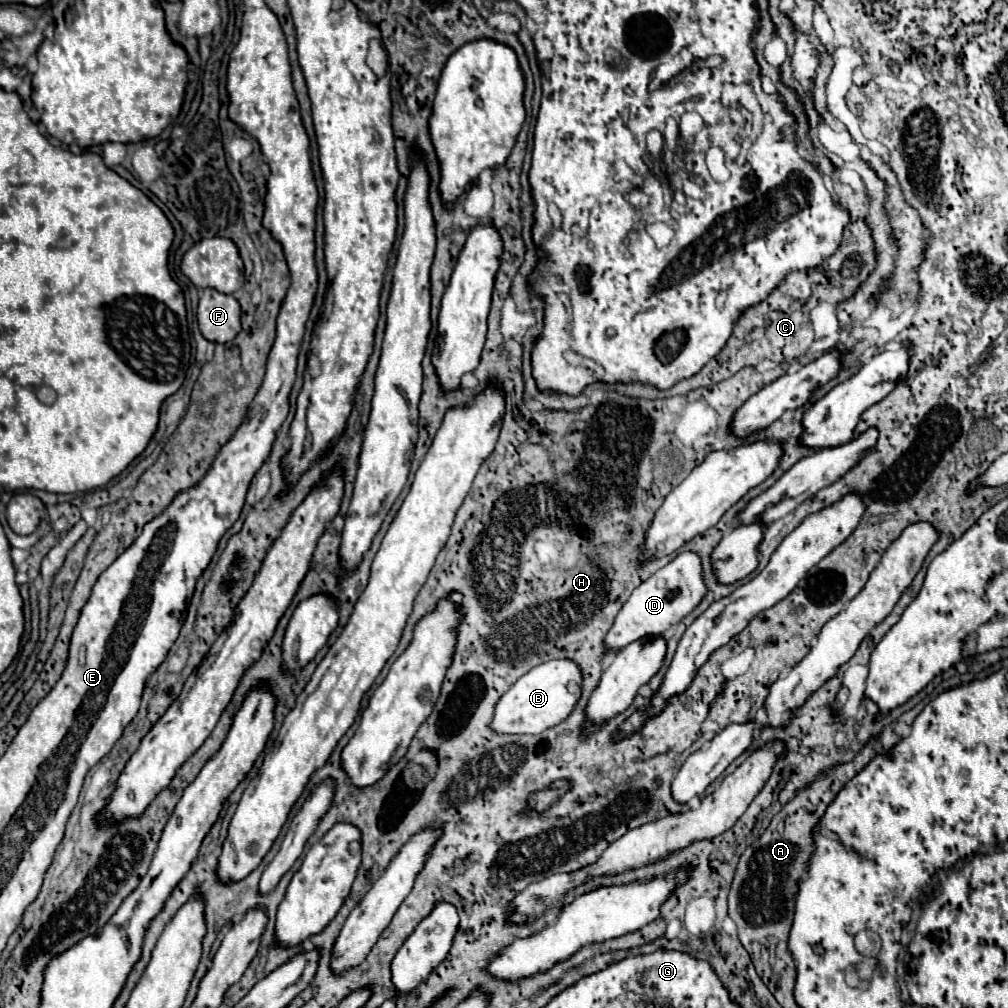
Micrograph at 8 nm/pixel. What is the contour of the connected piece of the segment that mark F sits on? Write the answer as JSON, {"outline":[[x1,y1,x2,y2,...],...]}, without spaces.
{"outline":[[206,288,198,302,198,328,214,344,224,344,240,332,240,304,234,296]]}

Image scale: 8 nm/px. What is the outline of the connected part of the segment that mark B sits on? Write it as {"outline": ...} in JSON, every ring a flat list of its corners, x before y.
{"outline":[[550,660,532,668,496,702,490,730,496,734,540,734,560,724,576,706,580,698,580,684,580,670,570,660]]}

